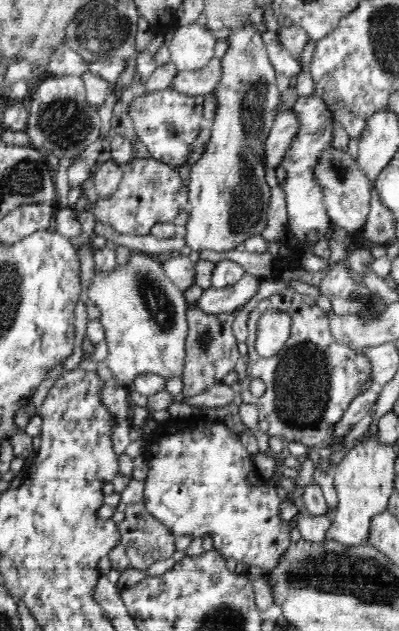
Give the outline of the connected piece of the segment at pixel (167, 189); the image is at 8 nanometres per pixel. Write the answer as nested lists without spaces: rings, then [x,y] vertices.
[[[133,157],[123,167],[123,177],[114,194],[100,197],[90,203],[83,194],[78,198],[75,213],[78,215],[89,210],[96,222],[112,226],[118,234],[146,236],[156,223],[173,222],[180,212],[187,210],[189,204],[189,188],[182,183],[178,171],[171,165],[154,160],[152,157]]]

